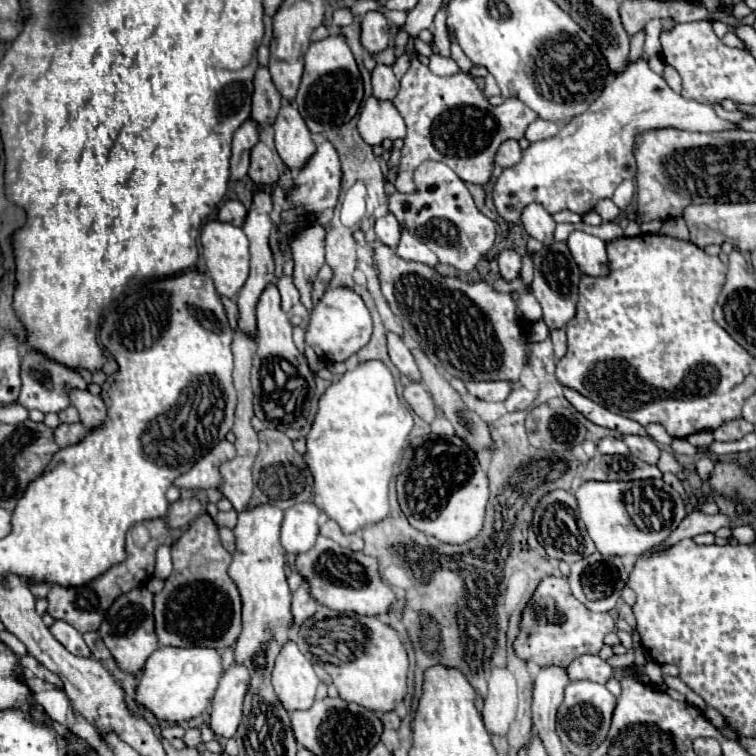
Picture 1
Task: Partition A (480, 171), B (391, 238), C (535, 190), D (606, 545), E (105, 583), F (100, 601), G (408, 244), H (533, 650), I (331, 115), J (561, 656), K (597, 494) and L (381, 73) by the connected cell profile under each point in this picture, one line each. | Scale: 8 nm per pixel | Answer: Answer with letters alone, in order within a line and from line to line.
A
B
C
D K
E F
G
H J
I
L

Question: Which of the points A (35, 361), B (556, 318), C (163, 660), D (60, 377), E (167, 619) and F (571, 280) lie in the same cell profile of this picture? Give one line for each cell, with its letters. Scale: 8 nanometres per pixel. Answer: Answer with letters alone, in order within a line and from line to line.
A D
B F
C
E

